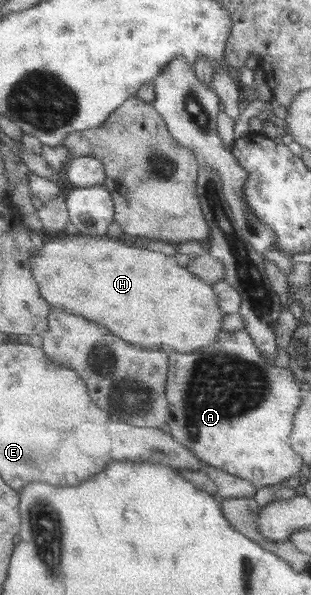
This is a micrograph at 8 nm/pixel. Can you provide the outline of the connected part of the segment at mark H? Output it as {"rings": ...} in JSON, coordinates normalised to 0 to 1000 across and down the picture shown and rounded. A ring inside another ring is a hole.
{"rings":[[[280,395],[167,397],[145,413],[100,434],[100,452],[132,482],[138,501],[170,516],[215,519],[235,528],[267,528],[305,541],[331,541],[350,555],[395,571],[460,582],[569,592],[627,592],[653,582],[704,575],[704,558],[720,555],[717,534],[730,528],[704,513],[704,496],[678,476],[576,447],[569,434],[479,417],[428,417],[395,403],[344,397]]]}

